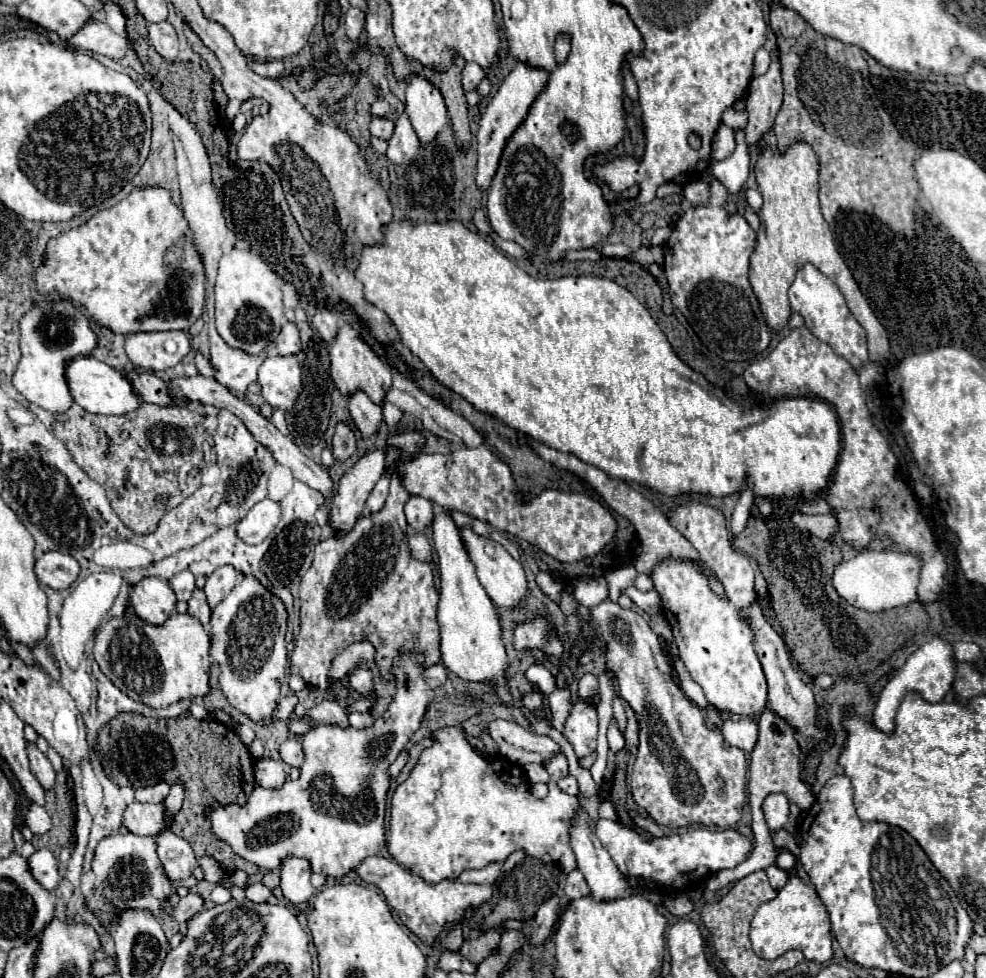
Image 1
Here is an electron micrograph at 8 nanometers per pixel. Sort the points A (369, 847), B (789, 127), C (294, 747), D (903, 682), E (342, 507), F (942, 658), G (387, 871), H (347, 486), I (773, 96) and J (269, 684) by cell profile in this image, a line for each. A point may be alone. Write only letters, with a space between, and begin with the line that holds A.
A
B
C
D F
E H
G
I
J

